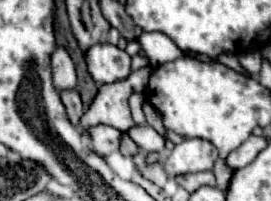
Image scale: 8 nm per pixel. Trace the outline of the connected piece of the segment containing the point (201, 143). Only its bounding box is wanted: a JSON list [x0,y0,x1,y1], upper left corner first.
[164,138,218,176]

